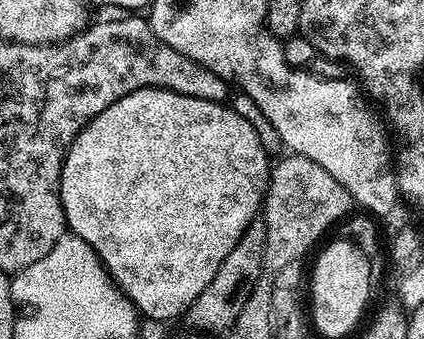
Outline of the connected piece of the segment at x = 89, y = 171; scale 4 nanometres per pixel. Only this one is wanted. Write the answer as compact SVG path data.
M138 90L117 100L103 114L98 114L94 122L87 123L78 138L73 140L69 152L63 156L63 211L67 217L67 230L77 235L85 244L97 252L108 274L115 279L116 286L127 295L144 319L152 318L155 322L167 322L170 318L186 315L187 310L209 288L217 268L221 268L225 256L233 252L237 240L245 232L248 221L257 214L257 204L265 197L265 179L269 174L268 163L262 150L261 140L256 138L253 126L246 122L230 105L213 100L197 100L172 90Z

